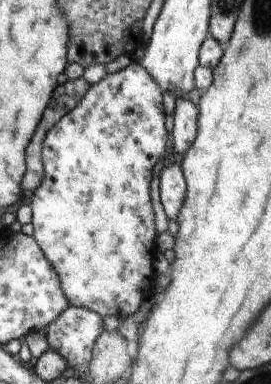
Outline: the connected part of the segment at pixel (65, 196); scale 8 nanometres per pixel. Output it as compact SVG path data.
M139 61L132 62L121 71L107 74L99 83L89 86L87 93L81 98L75 109L69 110L51 129L46 133L42 143L42 162L44 165L44 176L39 188L34 192L31 201L33 224L33 239L39 244L43 255L54 267L59 276L59 281L71 306L79 306L92 312L98 313L102 318L113 315L120 321L133 315L139 309L139 305L149 297L156 277L153 269L153 258L156 255L157 232L154 227L155 215L151 206L150 186L153 166L167 151L169 139L167 138L167 127L165 126L165 112L163 109L162 89L155 80L140 65Z

